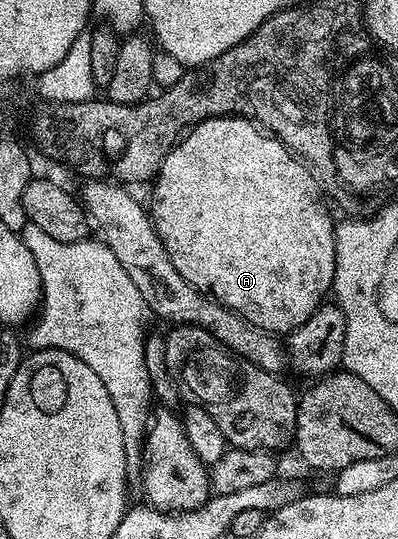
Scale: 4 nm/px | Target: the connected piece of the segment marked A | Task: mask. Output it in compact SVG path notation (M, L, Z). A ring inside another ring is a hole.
M222 115L220 119L204 118L190 128L172 147L161 165L159 174L153 180L153 186L155 186L155 192L151 195L151 203L149 202L151 221L169 253L169 261L173 261L173 269L177 269L177 273L181 273L181 277L185 277L185 281L189 285L193 285L204 295L216 299L230 311L235 311L241 317L245 317L253 325L272 333L290 333L297 330L323 306L332 290L331 282L335 276L335 228L337 223L336 220L331 220L331 215L327 212L328 204L325 202L324 192L311 168L302 159L296 157L274 135L260 129L246 117Z

